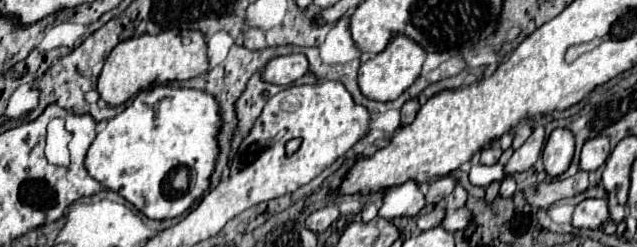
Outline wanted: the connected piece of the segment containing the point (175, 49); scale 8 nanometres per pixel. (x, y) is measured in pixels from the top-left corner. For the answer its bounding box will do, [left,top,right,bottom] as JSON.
[98,30,208,106]

